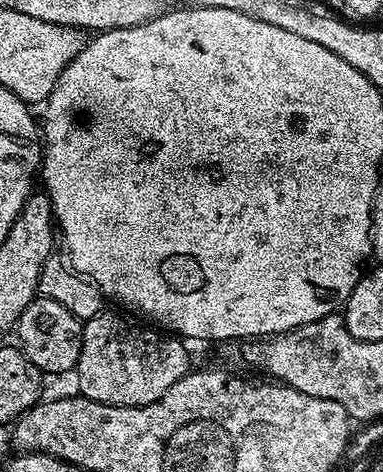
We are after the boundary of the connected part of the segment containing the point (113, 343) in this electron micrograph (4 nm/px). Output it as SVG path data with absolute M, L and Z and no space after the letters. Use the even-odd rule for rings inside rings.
M105 310L94 318L83 321L82 350L78 354L78 362L74 369L74 377L80 383L79 395L90 398L94 402L102 402L106 406L146 406L150 402L158 402L178 378L182 378L190 370L188 352L185 341L172 334L165 334L152 326L143 323L131 324L127 315L119 316L116 312Z

